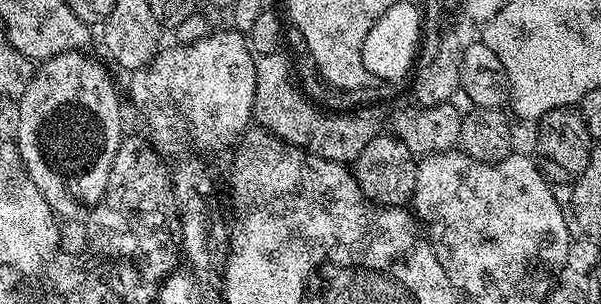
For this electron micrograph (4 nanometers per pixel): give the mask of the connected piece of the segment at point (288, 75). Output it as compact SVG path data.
M287 53L261 54L255 61L257 87L252 112L255 125L319 158L355 163L362 148L374 137L371 120L363 118L360 112L329 112L305 97L294 81L294 67Z

